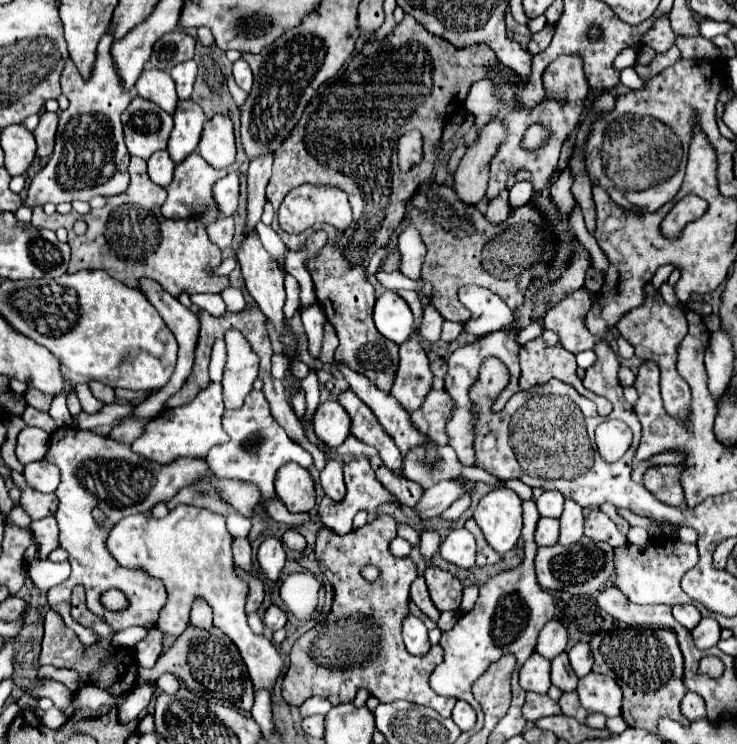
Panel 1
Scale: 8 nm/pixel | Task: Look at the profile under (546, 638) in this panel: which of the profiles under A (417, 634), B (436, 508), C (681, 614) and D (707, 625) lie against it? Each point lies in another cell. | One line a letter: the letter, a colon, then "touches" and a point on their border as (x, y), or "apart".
A: apart
B: apart
C: apart
D: apart

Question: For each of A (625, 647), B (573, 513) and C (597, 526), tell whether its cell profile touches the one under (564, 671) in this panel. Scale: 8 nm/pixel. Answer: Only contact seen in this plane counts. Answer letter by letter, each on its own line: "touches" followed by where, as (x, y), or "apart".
A: apart
B: apart
C: apart

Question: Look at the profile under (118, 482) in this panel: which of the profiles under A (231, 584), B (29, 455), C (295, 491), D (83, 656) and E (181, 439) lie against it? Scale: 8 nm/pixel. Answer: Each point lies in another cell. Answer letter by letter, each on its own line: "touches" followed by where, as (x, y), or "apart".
A: touches (137, 567)
B: touches (48, 445)
C: touches (287, 508)
D: touches (71, 629)
E: touches (159, 462)

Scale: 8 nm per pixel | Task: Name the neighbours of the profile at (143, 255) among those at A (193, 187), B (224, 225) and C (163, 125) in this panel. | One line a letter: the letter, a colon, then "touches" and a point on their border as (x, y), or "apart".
A: touches (179, 219)
B: touches (211, 240)
C: touches (139, 157)

